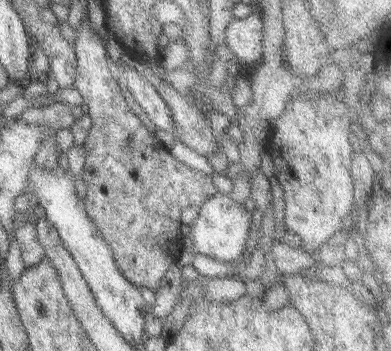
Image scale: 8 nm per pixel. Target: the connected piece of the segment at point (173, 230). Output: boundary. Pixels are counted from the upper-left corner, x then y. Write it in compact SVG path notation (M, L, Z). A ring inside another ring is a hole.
M86 18L81 21L75 34L74 47L75 76L72 87L77 89L82 101L88 107L87 116L91 126L83 141L85 160L81 178L85 183L84 211L88 219L100 231L104 242L112 250L116 268L126 281L136 288L146 287L155 293L160 289L160 281L170 264L174 264L183 248L183 225L179 213L185 207L200 207L209 197L218 191L212 184L210 175L197 172L170 156L161 143L149 133L138 115L128 108L120 89L121 83L110 76L107 51L104 39L89 26Z

